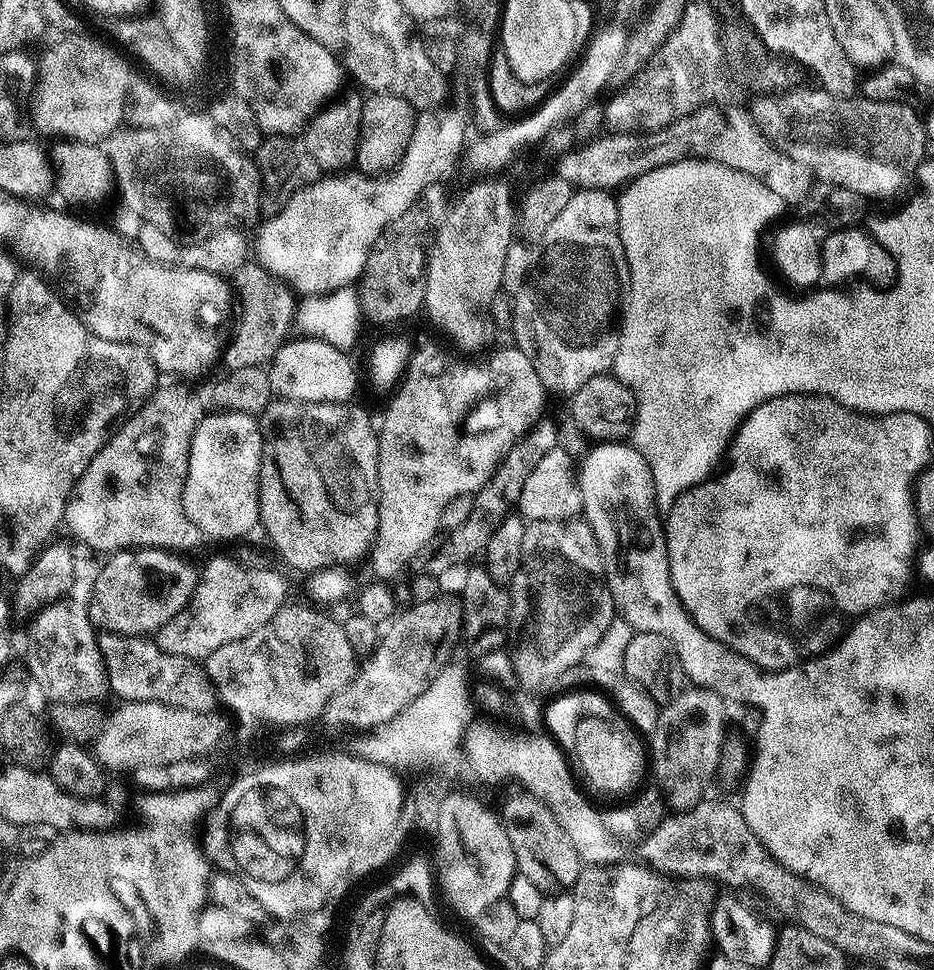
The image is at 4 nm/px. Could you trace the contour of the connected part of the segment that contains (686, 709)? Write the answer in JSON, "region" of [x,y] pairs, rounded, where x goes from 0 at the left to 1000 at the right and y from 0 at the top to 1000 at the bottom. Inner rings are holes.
{"region":[[[733,708],[727,718],[710,727],[702,751],[696,756],[696,792],[702,795],[701,807],[714,832],[719,835],[741,833],[755,824],[758,807],[766,805],[771,791],[775,760],[777,723],[758,709]],[[707,807],[707,808],[706,808]]]}

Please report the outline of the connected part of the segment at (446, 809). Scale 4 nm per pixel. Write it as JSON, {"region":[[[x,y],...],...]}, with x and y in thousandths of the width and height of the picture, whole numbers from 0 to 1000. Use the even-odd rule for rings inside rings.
{"region":[[[481,816],[472,833],[467,837],[465,859],[467,858],[467,885],[465,884],[465,907],[475,919],[480,932],[493,944],[509,949],[529,930],[541,927],[546,909],[555,902],[550,872],[546,872],[546,864],[540,855],[540,846],[530,836],[526,837],[510,821],[500,821],[497,816]]]}

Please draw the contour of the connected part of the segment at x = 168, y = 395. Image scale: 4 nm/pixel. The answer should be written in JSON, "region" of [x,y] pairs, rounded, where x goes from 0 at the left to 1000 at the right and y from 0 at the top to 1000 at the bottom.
{"region":[[[180,394],[177,398],[168,399],[166,405],[160,408],[158,413],[142,427],[138,433],[133,434],[121,444],[116,451],[115,456],[109,460],[109,464],[105,464],[105,468],[96,476],[96,480],[92,480],[92,485],[88,489],[88,493],[77,505],[77,512],[73,515],[73,521],[69,527],[67,539],[73,540],[73,544],[91,561],[94,565],[100,565],[103,569],[111,569],[110,571],[119,571],[130,567],[145,567],[147,565],[173,565],[183,567],[188,571],[197,571],[200,565],[210,565],[216,558],[216,551],[212,546],[212,542],[208,542],[208,538],[203,538],[203,534],[199,534],[199,526],[197,525],[197,498],[199,497],[199,489],[201,488],[201,473],[203,472],[203,460],[208,452],[208,443],[218,432],[221,422],[218,416],[204,404],[201,400],[196,400],[196,395]]]}

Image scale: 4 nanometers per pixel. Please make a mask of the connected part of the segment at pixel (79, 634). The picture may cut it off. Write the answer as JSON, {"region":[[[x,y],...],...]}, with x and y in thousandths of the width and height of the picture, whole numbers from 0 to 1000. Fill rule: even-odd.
{"region":[[[70,616],[51,623],[33,636],[31,643],[34,644],[30,647],[30,693],[43,708],[44,715],[56,726],[101,726],[110,723],[110,718],[115,719],[118,713],[105,652],[94,635],[93,626],[89,622],[76,623],[75,620]]]}

